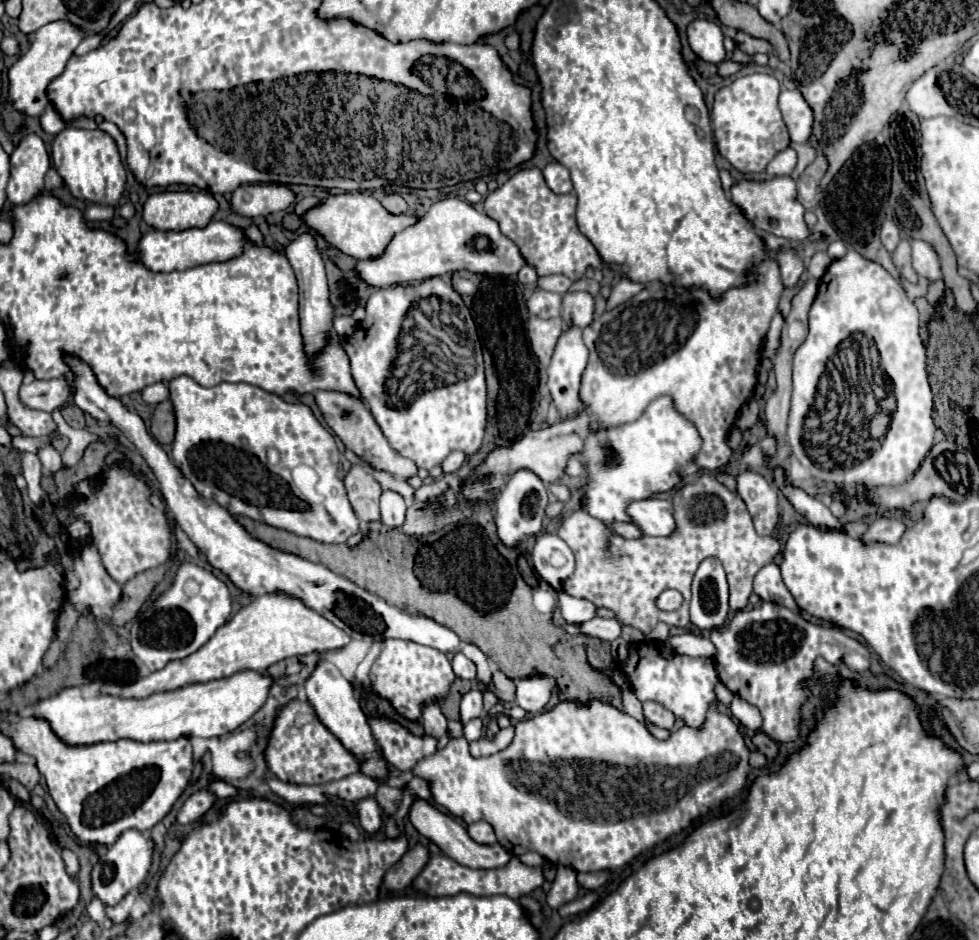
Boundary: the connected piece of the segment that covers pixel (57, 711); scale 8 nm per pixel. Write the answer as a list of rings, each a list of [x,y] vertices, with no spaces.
[[[240,670],[228,678],[210,680],[204,684],[190,684],[172,692],[152,694],[142,700],[110,698],[110,696],[82,696],[80,688],[64,688],[60,694],[40,700],[34,708],[36,718],[46,718],[52,730],[66,744],[96,744],[130,738],[138,742],[176,740],[180,736],[218,738],[236,730],[252,718],[268,698],[274,678],[266,672]]]

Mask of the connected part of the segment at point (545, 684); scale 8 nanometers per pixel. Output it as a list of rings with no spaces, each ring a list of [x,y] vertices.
[[[544,674],[518,680],[518,706],[528,714],[540,714],[550,700],[554,680]]]

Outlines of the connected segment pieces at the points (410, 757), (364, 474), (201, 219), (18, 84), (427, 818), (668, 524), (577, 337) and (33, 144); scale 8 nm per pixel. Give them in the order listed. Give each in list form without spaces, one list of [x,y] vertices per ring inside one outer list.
[[[372,718],[370,728],[378,746],[382,748],[384,758],[402,772],[414,768],[418,760],[436,750],[434,738],[412,736],[404,726],[386,718]]]
[[[354,464],[352,470],[344,476],[344,484],[348,490],[350,504],[360,520],[372,522],[380,520],[380,508],[378,508],[378,498],[380,498],[380,484],[372,478],[368,470],[362,466]]]
[[[156,192],[144,202],[144,222],[156,230],[206,226],[218,210],[208,192]]]
[[[56,20],[52,24],[46,24],[34,32],[30,50],[16,60],[16,64],[10,68],[10,98],[14,102],[14,108],[28,116],[40,116],[44,108],[48,106],[46,98],[46,86],[62,74],[68,58],[74,54],[74,48],[88,36],[88,32],[80,32],[76,24],[68,24],[68,20]]]
[[[416,800],[416,804],[412,804],[412,812],[408,812],[408,820],[412,822],[412,826],[426,836],[428,840],[432,840],[446,856],[450,856],[452,860],[456,860],[462,866],[468,868],[500,868],[510,860],[510,854],[500,846],[500,844],[492,844],[492,846],[484,846],[474,842],[466,828],[462,824],[458,824],[456,820],[452,820],[448,814],[440,812],[436,806],[432,806],[428,800]]]
[[[662,498],[628,504],[628,516],[632,516],[632,524],[646,536],[670,536],[676,528],[672,504]]]
[[[576,326],[566,328],[560,334],[552,362],[548,366],[548,388],[560,418],[568,418],[570,414],[582,410],[578,390],[586,362],[588,348],[584,346],[582,330]]]
[[[36,134],[26,136],[10,155],[10,180],[6,196],[12,204],[26,204],[44,190],[44,174],[50,158],[44,142]]]

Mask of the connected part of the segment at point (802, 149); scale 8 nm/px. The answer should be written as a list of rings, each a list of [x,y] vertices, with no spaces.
[[[790,142],[790,148],[796,150],[798,162],[812,162],[814,156],[816,156],[814,148],[810,148],[810,146],[806,146],[806,144],[792,144],[792,142]]]

